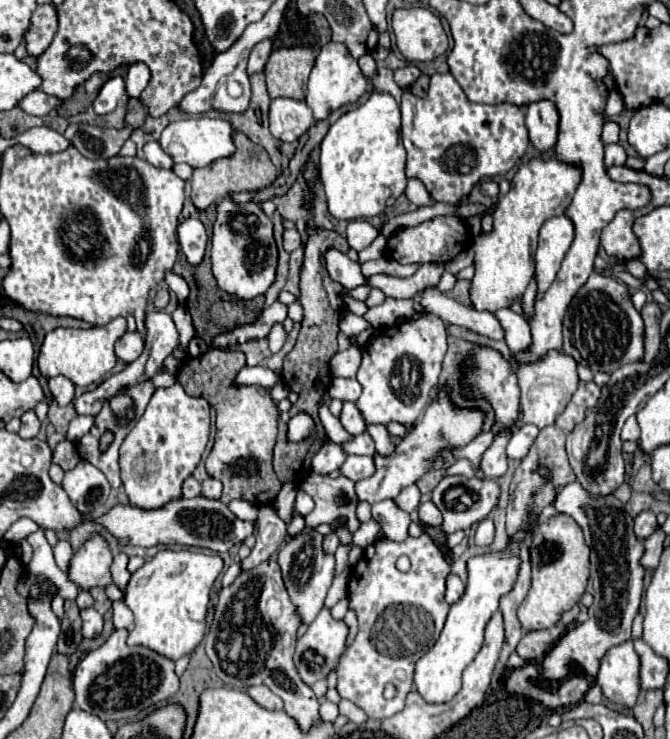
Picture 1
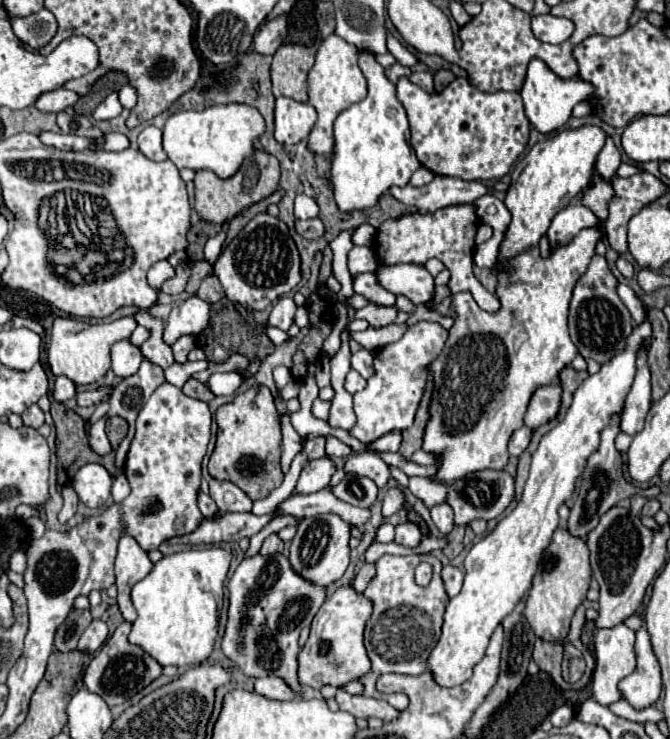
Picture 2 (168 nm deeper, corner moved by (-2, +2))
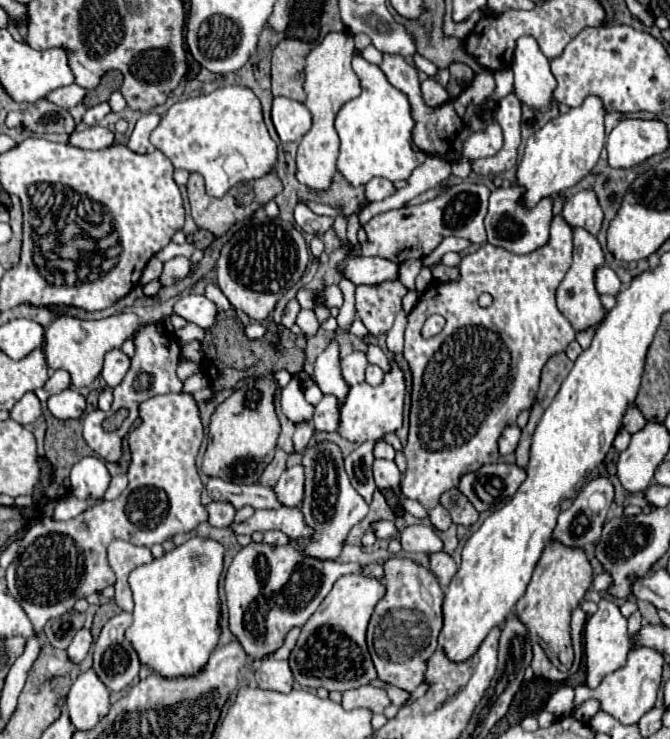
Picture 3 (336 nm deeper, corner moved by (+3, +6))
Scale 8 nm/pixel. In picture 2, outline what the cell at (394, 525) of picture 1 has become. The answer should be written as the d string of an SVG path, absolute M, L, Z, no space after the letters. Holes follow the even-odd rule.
M403 522L395 526L395 542L405 548L415 548L421 540L421 530L413 522Z

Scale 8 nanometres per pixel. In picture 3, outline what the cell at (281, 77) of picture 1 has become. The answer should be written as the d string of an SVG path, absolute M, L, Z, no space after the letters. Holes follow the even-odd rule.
M284 38L274 48L274 54L272 54L272 94L274 96L286 96L298 102L306 100L302 84L304 84L304 62L308 52L310 52L310 44L302 40L294 40L294 38Z

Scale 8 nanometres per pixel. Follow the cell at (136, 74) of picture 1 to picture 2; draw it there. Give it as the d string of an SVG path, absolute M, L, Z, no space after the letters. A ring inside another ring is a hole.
M125 84L121 90L119 90L119 100L125 108L133 108L135 102L137 102L137 90L131 86L131 84Z

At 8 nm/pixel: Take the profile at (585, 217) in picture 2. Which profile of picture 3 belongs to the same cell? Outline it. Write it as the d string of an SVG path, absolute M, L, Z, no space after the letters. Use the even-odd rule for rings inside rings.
M582 190L574 194L564 204L562 214L570 226L582 226L584 230L590 230L590 234L598 234L604 216L594 190Z

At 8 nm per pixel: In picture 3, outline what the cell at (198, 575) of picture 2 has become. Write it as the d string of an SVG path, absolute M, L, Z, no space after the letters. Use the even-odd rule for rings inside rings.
M190 538L162 558L138 566L130 574L134 592L134 622L126 638L134 646L140 664L150 666L162 678L194 676L202 672L220 640L218 580L224 568L224 548L212 538Z

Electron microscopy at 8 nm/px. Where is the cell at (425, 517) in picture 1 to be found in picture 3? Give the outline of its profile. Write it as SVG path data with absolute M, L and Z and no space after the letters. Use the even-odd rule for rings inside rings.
M436 506L436 508L430 510L428 514L430 514L430 522L432 522L438 530L448 530L448 526L452 524L450 512L448 512L444 506Z

